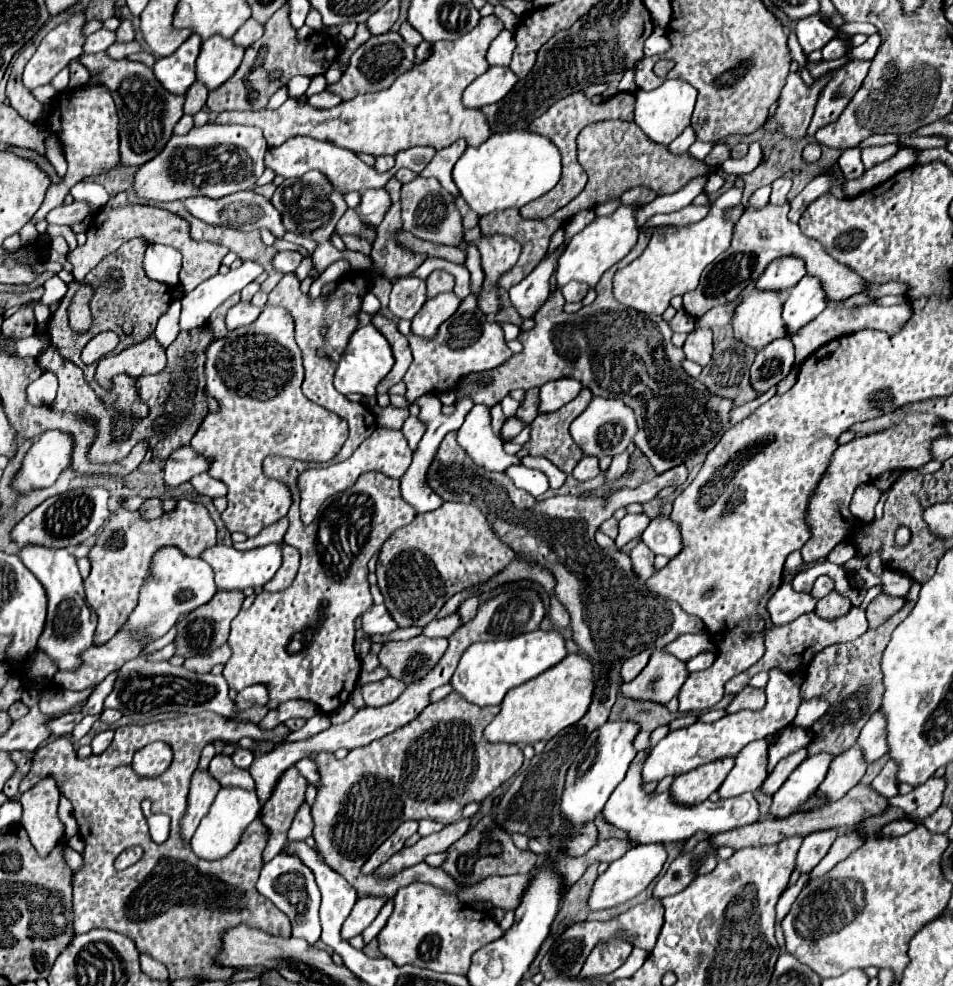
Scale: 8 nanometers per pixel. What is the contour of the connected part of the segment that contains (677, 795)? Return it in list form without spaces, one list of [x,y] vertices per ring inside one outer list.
[[[733,756],[715,760],[715,764],[703,764],[703,768],[695,768],[695,772],[687,772],[675,778],[671,786],[671,796],[683,804],[699,804],[723,784],[733,766]]]

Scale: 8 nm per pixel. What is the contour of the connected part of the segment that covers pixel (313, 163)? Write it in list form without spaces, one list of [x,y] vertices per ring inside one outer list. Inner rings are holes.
[[[303,136],[291,138],[291,140],[287,140],[287,144],[281,144],[279,148],[269,148],[265,166],[273,168],[277,174],[281,174],[285,178],[303,176],[309,170],[319,170],[331,180],[331,184],[335,184],[335,188],[339,188],[339,192],[353,192],[353,190],[365,192],[367,188],[379,188],[379,186],[383,188],[389,182],[389,176],[393,176],[393,170],[379,174],[375,168],[369,168],[357,154],[347,152],[345,148],[339,148],[331,142],[303,138]]]

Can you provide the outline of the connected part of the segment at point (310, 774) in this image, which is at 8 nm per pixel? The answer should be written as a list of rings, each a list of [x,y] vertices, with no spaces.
[[[309,758],[300,760],[295,764],[295,767],[307,779],[309,783],[314,785],[318,790],[321,786],[320,775],[317,766]]]

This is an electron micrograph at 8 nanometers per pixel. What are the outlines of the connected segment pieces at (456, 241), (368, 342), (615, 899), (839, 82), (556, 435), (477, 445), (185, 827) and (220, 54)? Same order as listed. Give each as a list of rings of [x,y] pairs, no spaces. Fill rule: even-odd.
[[[421,178],[403,184],[401,188],[401,206],[403,206],[403,228],[421,240],[435,244],[453,244],[459,246],[463,240],[463,222],[455,206],[455,196],[449,194],[435,178]]]
[[[361,326],[353,332],[353,336],[349,338],[349,344],[341,356],[341,362],[335,370],[335,378],[333,384],[337,388],[337,392],[341,394],[361,394],[361,396],[375,396],[375,388],[377,384],[389,374],[389,370],[393,368],[395,360],[393,360],[393,352],[391,346],[387,342],[387,338],[373,326]]]
[[[655,842],[655,844],[631,848],[625,856],[611,862],[611,866],[605,870],[605,874],[601,874],[597,878],[597,882],[593,884],[593,892],[589,896],[589,908],[591,910],[603,910],[603,908],[611,908],[611,906],[617,906],[617,904],[631,900],[633,896],[643,892],[653,878],[657,878],[665,860],[667,860],[667,850],[663,844]]]
[[[853,60],[853,62],[843,64],[835,72],[835,76],[829,78],[829,82],[825,84],[825,88],[819,94],[819,100],[815,104],[815,114],[807,128],[809,136],[813,136],[819,128],[823,128],[839,118],[839,114],[845,110],[849,100],[861,88],[861,82],[865,80],[869,66],[871,66],[871,60]]]
[[[583,388],[579,392],[579,396],[575,400],[571,400],[569,404],[565,404],[563,408],[559,408],[557,412],[551,414],[541,414],[531,422],[531,440],[527,444],[531,456],[543,456],[547,460],[551,460],[559,470],[563,470],[565,474],[571,474],[575,464],[583,458],[583,452],[579,450],[579,446],[573,442],[571,434],[569,434],[569,424],[587,408],[587,404],[591,402],[591,390]]]
[[[475,406],[463,426],[457,432],[461,448],[479,464],[481,468],[505,472],[509,466],[521,464],[519,456],[509,456],[503,450],[503,442],[493,434],[491,428],[491,408]]]
[[[195,770],[195,774],[191,778],[191,792],[189,792],[187,814],[181,820],[183,840],[189,840],[193,836],[193,832],[199,826],[201,818],[205,816],[205,812],[213,804],[217,792],[219,792],[217,780],[209,774],[209,770]]]
[[[223,36],[207,38],[197,58],[197,80],[203,82],[209,90],[219,88],[219,84],[227,82],[235,74],[243,60],[243,52],[245,48]]]

